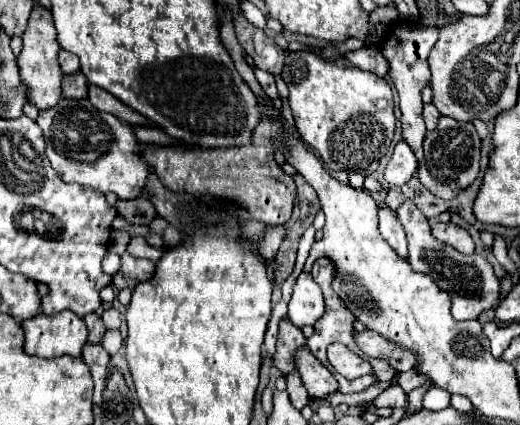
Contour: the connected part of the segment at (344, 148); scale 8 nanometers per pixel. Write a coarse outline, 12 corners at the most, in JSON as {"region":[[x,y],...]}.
{"region":[[291,52],[281,76],[301,140],[335,172],[395,134],[385,78]]}

